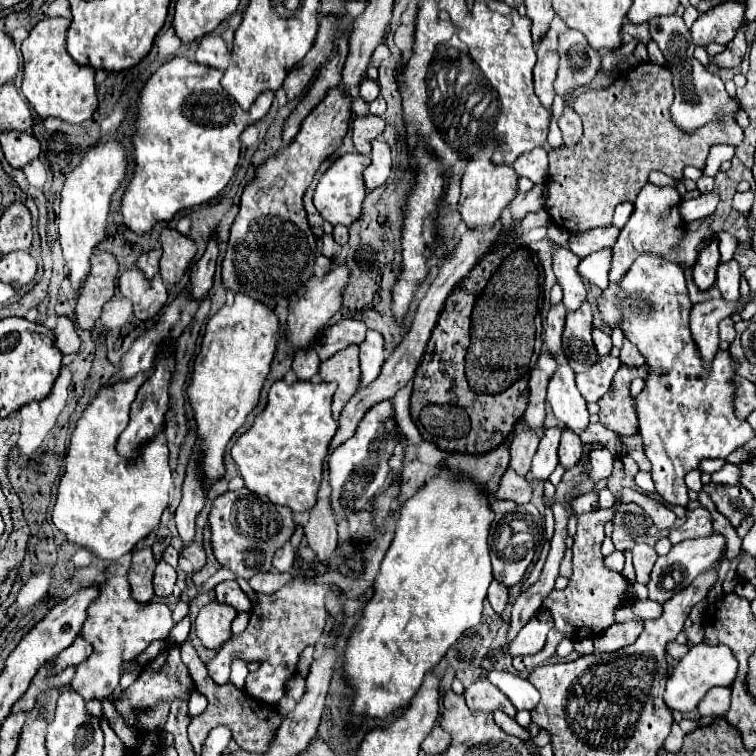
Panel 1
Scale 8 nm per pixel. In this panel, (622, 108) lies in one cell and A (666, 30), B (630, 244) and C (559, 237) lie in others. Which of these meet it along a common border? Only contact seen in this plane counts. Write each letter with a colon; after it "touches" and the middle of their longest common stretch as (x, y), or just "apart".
A: touches (672, 103)
B: touches (639, 192)
C: touches (561, 227)

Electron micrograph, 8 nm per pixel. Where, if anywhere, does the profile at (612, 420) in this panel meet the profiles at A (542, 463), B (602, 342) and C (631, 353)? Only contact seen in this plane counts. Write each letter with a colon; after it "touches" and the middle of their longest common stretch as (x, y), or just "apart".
A: apart
B: apart
C: touches (632, 365)

